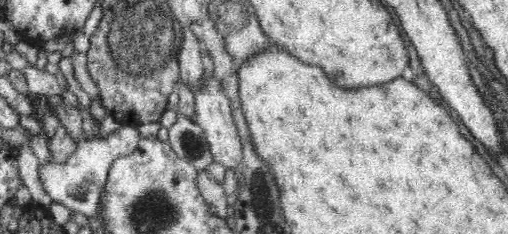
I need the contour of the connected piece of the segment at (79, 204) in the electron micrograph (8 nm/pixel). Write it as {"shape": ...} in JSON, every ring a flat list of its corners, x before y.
{"shape":[[123,126,108,137,96,137,90,141,80,140,73,155,62,164,42,163,40,180,46,193,52,201,62,203,73,211,86,216,99,218,100,197,107,183,108,171,112,163,123,155,130,155,136,151,141,135,138,129,132,126]]}

